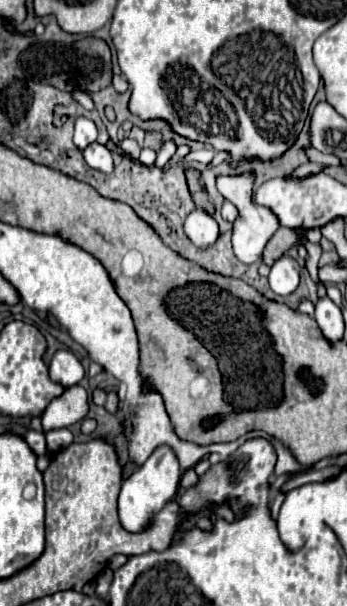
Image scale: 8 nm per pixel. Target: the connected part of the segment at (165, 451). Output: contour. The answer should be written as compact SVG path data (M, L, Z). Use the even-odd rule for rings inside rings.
M158 447L158 451L154 451L154 455L150 455L150 459L146 459L146 463L138 467L122 483L122 489L118 495L118 513L120 513L122 527L132 533L142 531L148 525L150 517L176 495L180 477L182 477L182 469L174 451L170 451L170 447Z

